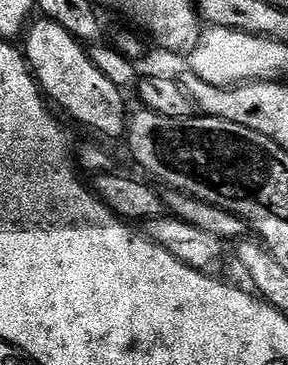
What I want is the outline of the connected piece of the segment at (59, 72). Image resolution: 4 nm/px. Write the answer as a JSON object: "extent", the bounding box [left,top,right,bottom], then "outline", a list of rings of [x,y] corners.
{"extent":[21,17,125,139],"outline":[[[40,17],[38,21],[32,21],[26,27],[21,50],[31,73],[35,75],[40,91],[52,103],[55,101],[73,121],[80,122],[81,125],[88,126],[89,129],[96,130],[107,138],[122,139],[125,134],[125,114],[123,118],[120,87],[111,83],[94,66],[88,51],[84,49],[79,39],[65,28],[61,28],[61,24],[44,17]]]}

